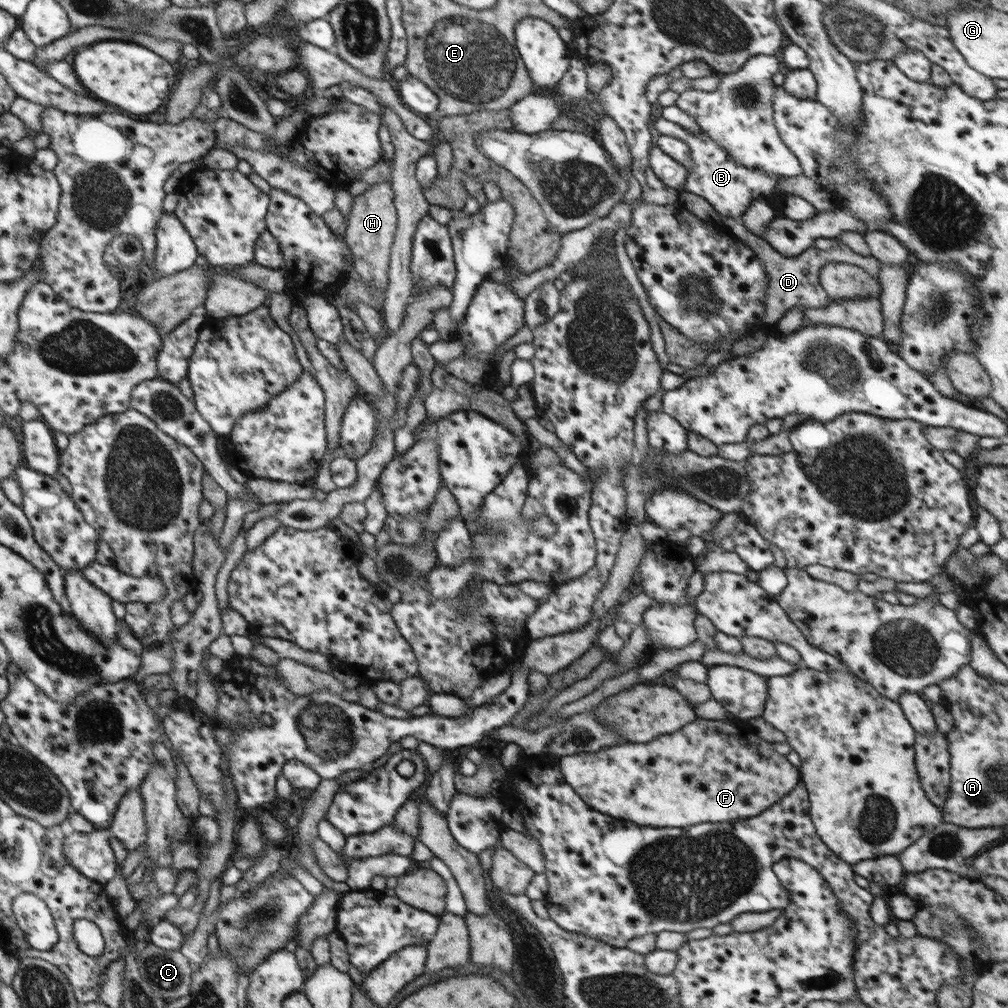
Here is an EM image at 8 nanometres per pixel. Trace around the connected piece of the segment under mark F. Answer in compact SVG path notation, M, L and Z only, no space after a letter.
M696 718L692 722L685 724L676 732L658 735L650 742L630 742L620 743L611 747L604 747L598 752L580 752L572 756L563 756L560 759L559 772L563 775L567 784L570 784L574 792L580 796L588 806L594 810L606 814L612 818L630 821L638 826L648 826L650 828L694 828L704 822L736 822L758 816L774 803L785 797L800 782L799 770L786 758L785 755L776 752L774 745L761 739L756 735L756 730L748 721L738 718L732 720L724 719L704 719Z

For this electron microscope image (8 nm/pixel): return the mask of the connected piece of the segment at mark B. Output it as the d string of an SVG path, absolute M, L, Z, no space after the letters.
M660 117L652 122L652 130L655 135L668 135L686 142L691 151L691 166L687 172L684 186L678 192L690 192L696 196L702 196L718 212L723 219L736 218L743 215L756 200L768 202L771 206L780 208L786 193L780 191L780 182L785 180L778 174L768 174L764 170L750 168L739 164L728 152L714 141L704 131L702 133L690 133L678 123L670 122Z

